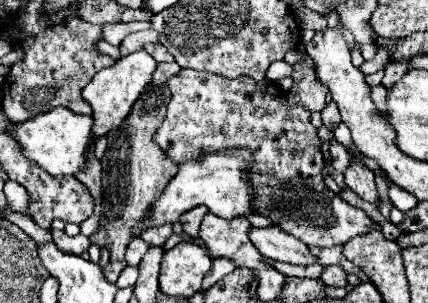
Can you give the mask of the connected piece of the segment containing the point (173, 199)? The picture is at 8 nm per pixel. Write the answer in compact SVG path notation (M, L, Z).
M232 148L230 152L214 152L208 154L204 160L198 162L186 162L180 166L178 174L168 182L164 188L162 196L152 204L148 210L146 218L142 220L142 230L162 226L162 224L174 224L180 220L184 212L190 208L196 208L204 204L212 214L224 216L224 218L234 218L234 216L244 216L250 212L250 200L252 194L250 186L246 184L246 168L250 164L250 150L238 150Z

